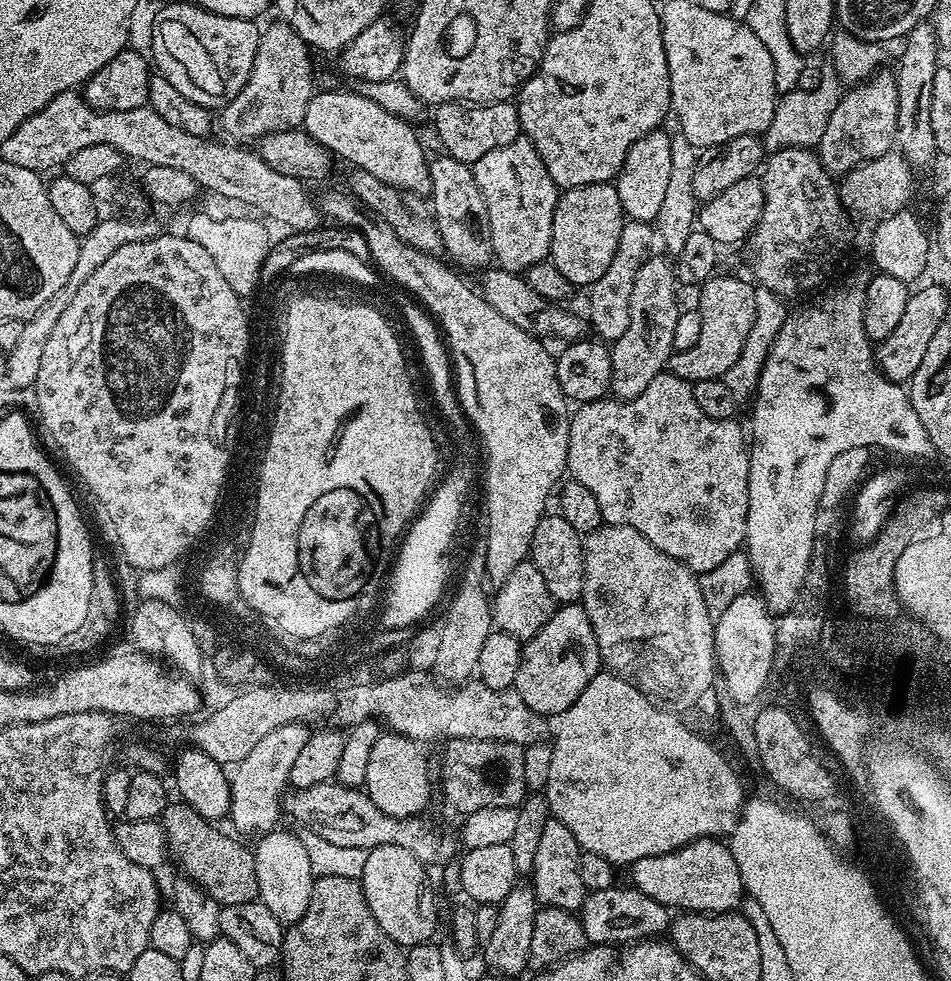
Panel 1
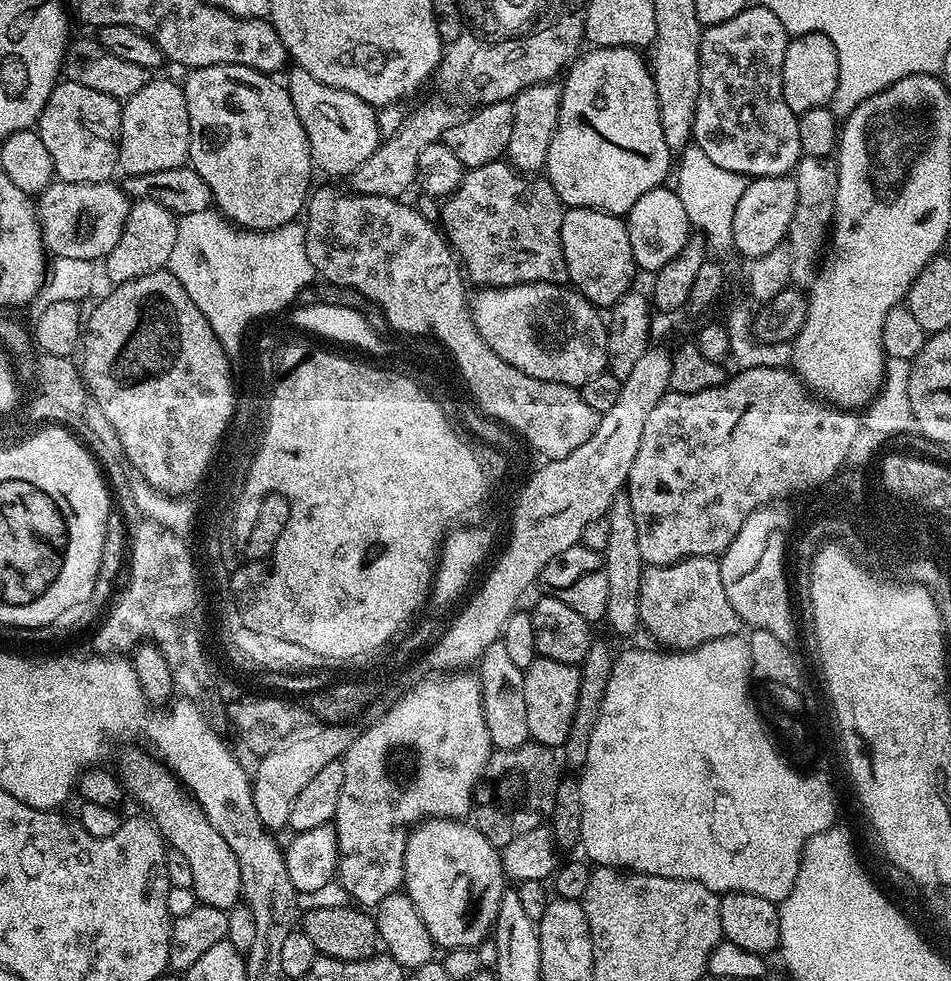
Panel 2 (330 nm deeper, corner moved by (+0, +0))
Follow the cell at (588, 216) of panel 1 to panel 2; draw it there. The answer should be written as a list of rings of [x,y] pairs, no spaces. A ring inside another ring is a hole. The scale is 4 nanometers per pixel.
[[[568,208],[562,218],[560,237],[571,287],[596,308],[611,309],[633,287],[632,279],[638,275],[638,269],[630,250],[628,226],[621,217],[596,208]]]

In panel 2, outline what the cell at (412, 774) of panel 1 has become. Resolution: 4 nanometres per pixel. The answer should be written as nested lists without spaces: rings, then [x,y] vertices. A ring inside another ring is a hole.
[[[433,818],[421,820],[409,831],[402,888],[410,902],[414,902],[418,918],[426,922],[426,930],[430,930],[430,938],[437,949],[476,949],[487,941],[493,935],[505,887],[499,851],[475,823]]]

